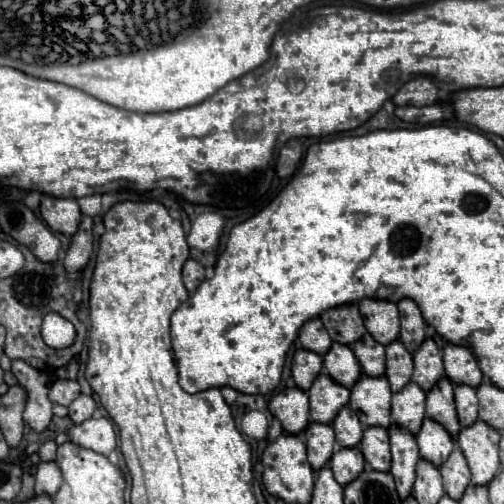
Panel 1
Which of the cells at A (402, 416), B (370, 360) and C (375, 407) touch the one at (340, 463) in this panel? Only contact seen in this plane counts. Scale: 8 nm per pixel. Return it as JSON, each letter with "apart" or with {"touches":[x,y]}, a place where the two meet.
{"A":"apart","B":"apart","C":"apart"}

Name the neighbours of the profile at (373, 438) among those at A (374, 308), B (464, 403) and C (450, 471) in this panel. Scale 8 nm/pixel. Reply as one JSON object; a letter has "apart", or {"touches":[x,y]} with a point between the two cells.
{"A":"apart","B":"apart","C":"apart"}

